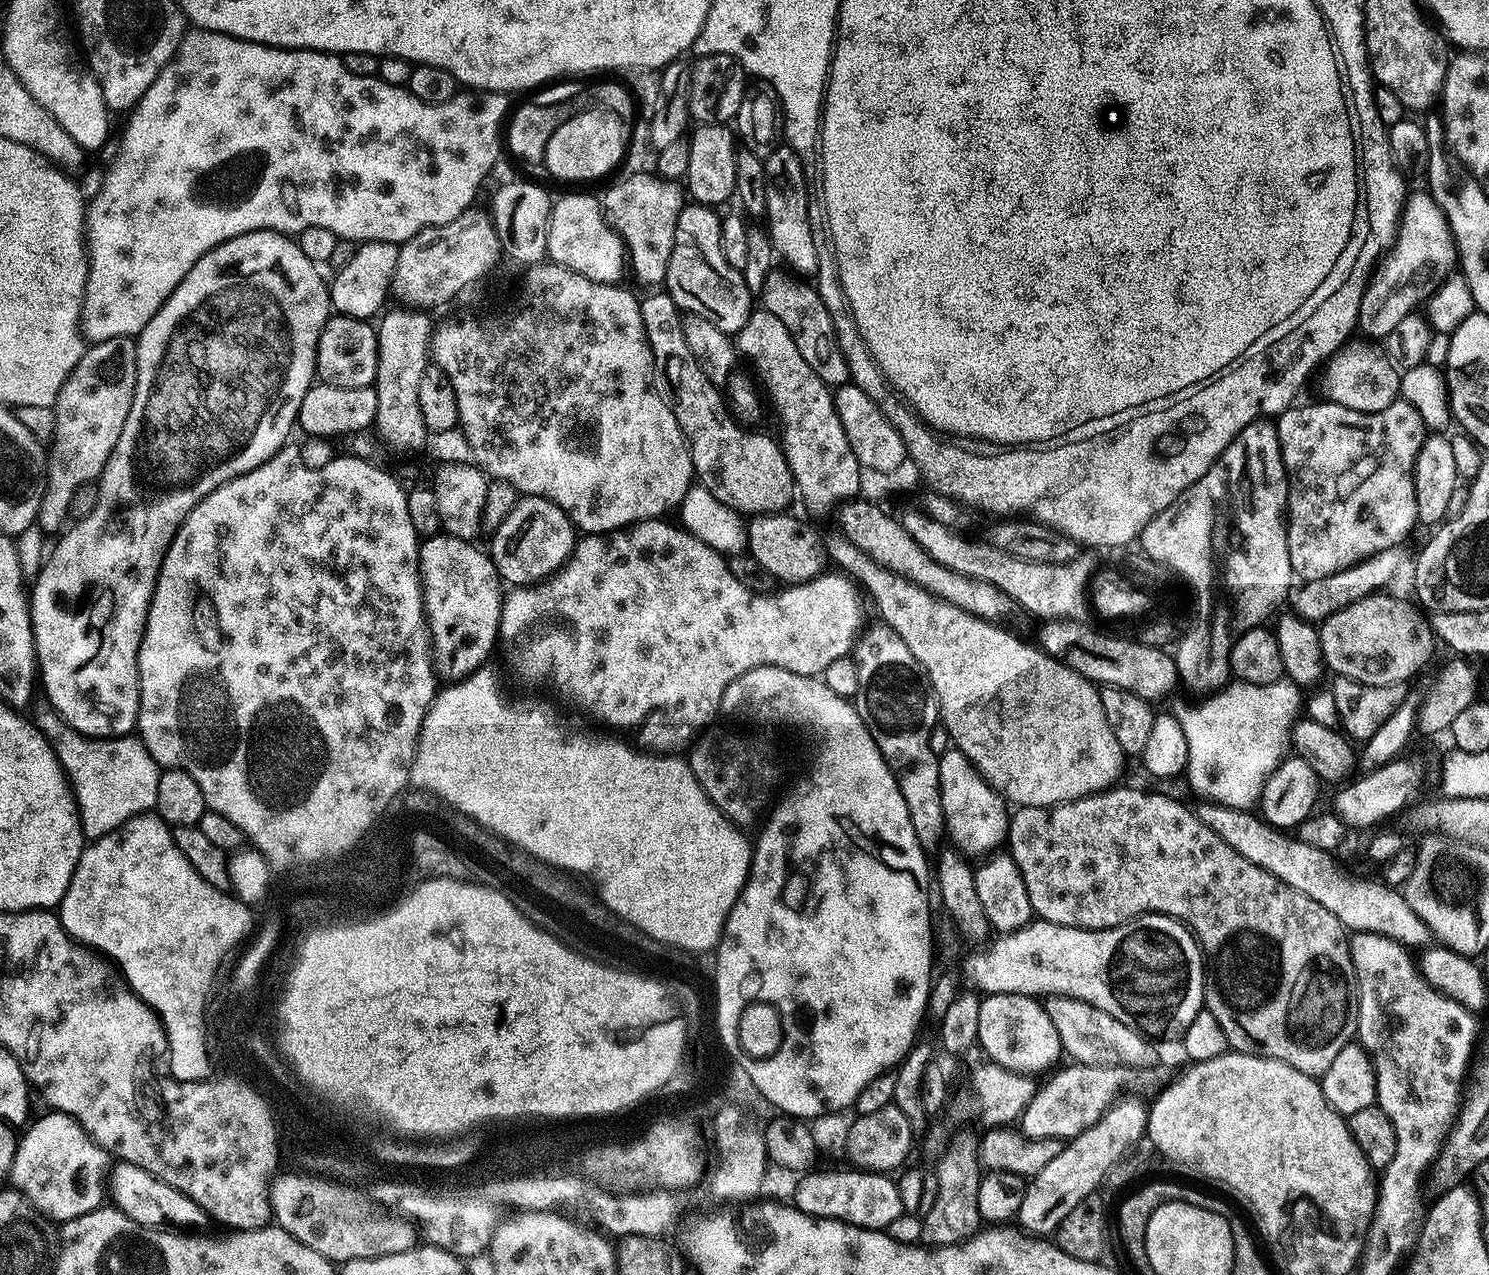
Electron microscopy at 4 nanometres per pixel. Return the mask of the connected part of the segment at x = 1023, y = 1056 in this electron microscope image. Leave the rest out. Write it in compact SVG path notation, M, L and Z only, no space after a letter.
M996 994L985 995L980 1001L978 1010L978 1040L979 1047L989 1061L1001 1064L1020 1073L1037 1074L1046 1068L1051 1069L1056 1058L1062 1054L1058 1030L1054 1030L1054 1022L1050 1022L1050 1014L1046 1014L1043 1003L1037 997L1023 996L1022 994Z

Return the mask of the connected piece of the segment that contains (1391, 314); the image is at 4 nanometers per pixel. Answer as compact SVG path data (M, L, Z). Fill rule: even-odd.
M1427 190L1416 192L1412 197L1409 195L1403 201L1402 211L1398 216L1398 227L1394 232L1392 247L1387 249L1386 255L1371 273L1364 295L1360 298L1359 331L1364 331L1368 335L1365 337L1368 338L1391 337L1402 318L1413 315L1417 309L1415 307L1424 298L1426 300L1439 293L1445 281L1453 275L1457 264L1456 241L1452 239L1448 219L1438 202Z

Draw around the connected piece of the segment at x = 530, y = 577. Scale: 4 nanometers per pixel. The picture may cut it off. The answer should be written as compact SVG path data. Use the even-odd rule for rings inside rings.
M545 496L517 499L504 520L491 533L490 555L500 571L501 581L508 586L532 586L551 577L572 555L578 539L577 529L567 513Z

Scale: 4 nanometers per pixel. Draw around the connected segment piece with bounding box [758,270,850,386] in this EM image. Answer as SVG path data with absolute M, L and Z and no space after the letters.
M768 272L764 276L764 285L758 288L758 300L762 303L763 311L774 314L786 330L790 330L790 338L794 338L794 346L798 346L798 354L806 358L806 364L820 378L824 384L839 386L849 383L850 375L846 366L846 358L838 346L838 338L834 322L833 312L827 309L828 300L820 297L810 285L807 279L786 272Z

